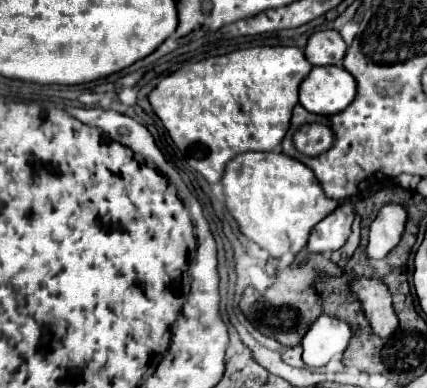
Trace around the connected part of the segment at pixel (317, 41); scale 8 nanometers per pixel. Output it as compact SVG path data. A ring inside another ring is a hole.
M323 30L315 32L305 48L305 58L313 66L327 66L327 64L341 64L347 52L347 44L337 30Z

